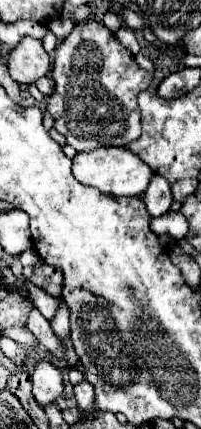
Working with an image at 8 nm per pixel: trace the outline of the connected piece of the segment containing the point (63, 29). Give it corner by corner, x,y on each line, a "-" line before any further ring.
56,18
56,20
50,20
48,24
48,30
62,42
74,28
74,22
68,20
68,18

